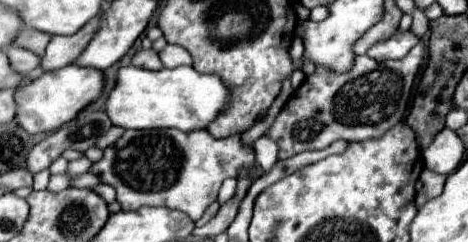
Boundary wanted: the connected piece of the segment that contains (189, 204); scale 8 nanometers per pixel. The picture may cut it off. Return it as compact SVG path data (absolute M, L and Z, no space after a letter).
M125 130L125 134L109 148L103 150L103 158L93 164L91 172L117 190L117 202L123 210L139 210L141 206L165 206L185 212L193 222L199 220L205 208L217 200L217 190L225 178L237 178L237 168L257 166L253 150L241 146L241 134L227 136L223 140L213 138L207 130Z

